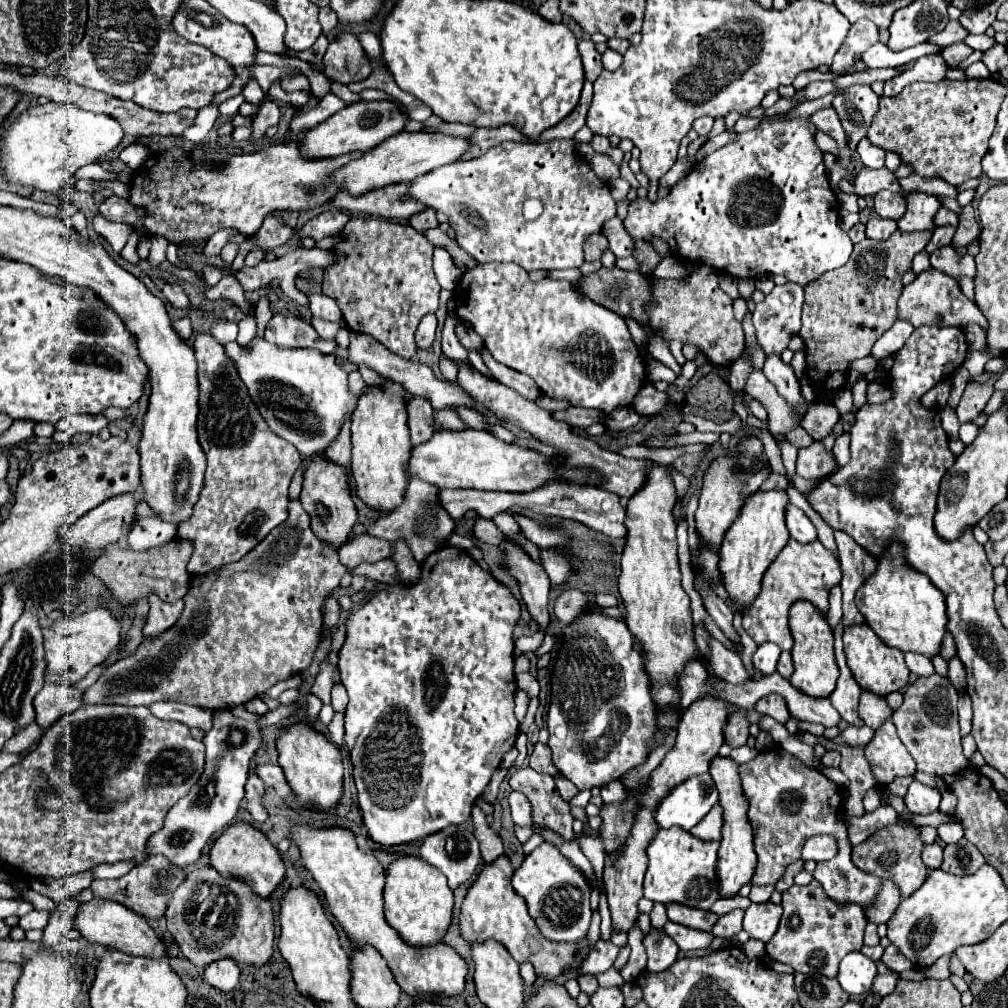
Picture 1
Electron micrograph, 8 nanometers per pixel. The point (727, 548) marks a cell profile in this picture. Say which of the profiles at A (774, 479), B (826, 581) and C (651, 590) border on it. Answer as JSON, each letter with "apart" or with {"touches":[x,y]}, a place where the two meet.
{"A":{"touches":[771,489]},"B":{"touches":[763,576]},"C":"apart"}

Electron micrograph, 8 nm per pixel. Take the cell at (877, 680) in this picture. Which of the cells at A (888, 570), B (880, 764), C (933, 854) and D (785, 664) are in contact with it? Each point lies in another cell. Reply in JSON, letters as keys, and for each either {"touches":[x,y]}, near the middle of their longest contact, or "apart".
{"A":{"touches":[881,639]},"B":"apart","C":"apart","D":"apart"}

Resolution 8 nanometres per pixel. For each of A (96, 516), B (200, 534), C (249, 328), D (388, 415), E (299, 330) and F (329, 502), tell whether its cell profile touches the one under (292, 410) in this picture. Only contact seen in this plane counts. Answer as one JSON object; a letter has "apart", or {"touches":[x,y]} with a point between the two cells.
{"A":"apart","B":{"touches":[257,406]},"C":{"touches":[242,345]},"D":{"touches":[356,404]},"E":{"touches":[301,347]},"F":{"touches":[315,454]}}

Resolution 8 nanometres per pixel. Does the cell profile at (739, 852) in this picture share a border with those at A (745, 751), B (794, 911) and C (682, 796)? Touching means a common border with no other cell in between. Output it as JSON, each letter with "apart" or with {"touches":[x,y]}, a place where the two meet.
{"A":{"touches":[734,760]},"B":"apart","C":{"touches":[715,785]}}

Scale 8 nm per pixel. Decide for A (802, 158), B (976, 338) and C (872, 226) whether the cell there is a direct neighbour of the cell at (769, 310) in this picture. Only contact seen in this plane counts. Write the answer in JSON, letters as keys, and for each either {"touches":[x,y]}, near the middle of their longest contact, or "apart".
{"A":{"touches":[795,282]},"B":"apart","C":"apart"}

